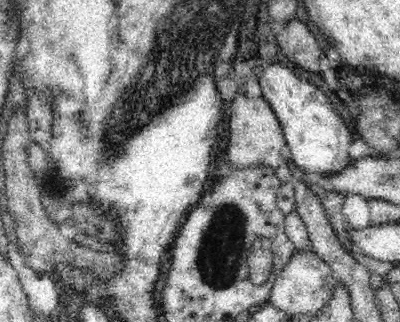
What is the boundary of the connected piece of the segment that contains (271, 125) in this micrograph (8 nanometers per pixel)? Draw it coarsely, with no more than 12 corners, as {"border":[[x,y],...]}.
{"border":[[239,91],[229,119],[229,163],[276,169],[283,128],[263,96]]}

